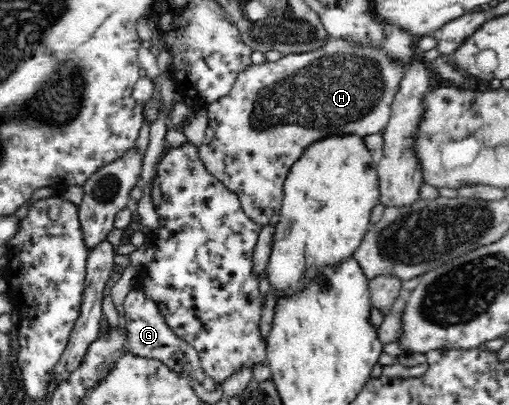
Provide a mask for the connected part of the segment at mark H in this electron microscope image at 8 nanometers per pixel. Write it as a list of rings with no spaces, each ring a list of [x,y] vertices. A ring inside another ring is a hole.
[[[327,34],[327,40],[315,48],[315,50],[291,53],[280,57],[275,62],[265,61],[263,64],[253,64],[243,68],[235,80],[233,89],[216,102],[204,104],[208,111],[208,124],[204,137],[203,145],[198,148],[199,157],[211,175],[216,176],[231,192],[235,192],[240,200],[240,205],[248,218],[251,218],[257,225],[274,226],[280,220],[282,211],[282,200],[284,195],[284,182],[289,174],[293,164],[303,156],[307,148],[314,142],[329,138],[342,137],[347,135],[355,135],[364,137],[367,135],[378,134],[381,128],[389,123],[391,117],[391,106],[395,104],[395,96],[399,94],[399,86],[401,86],[407,66],[404,66],[400,60],[392,58],[386,50],[374,44],[365,46],[363,44],[351,42],[346,38],[331,36]]]

